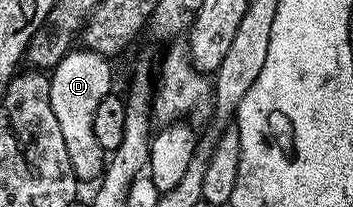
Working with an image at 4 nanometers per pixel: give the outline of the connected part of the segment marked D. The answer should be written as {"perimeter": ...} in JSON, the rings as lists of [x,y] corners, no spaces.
{"perimeter":[[[74,47],[49,74],[52,111],[56,111],[60,131],[64,134],[64,147],[68,147],[68,159],[82,183],[101,178],[104,168],[104,150],[100,143],[96,143],[96,130],[92,123],[96,120],[100,99],[112,92],[110,65],[111,62],[98,53],[85,47]]]}

